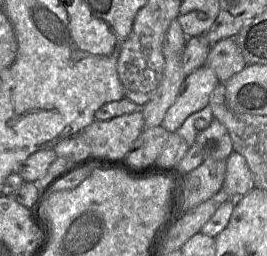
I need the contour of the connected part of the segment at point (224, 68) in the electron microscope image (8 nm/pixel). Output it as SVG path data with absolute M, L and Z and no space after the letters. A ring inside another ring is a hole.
M224 38L211 45L205 66L214 71L221 83L225 83L243 70L247 63L234 38Z

